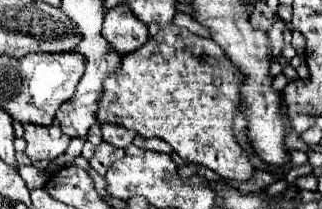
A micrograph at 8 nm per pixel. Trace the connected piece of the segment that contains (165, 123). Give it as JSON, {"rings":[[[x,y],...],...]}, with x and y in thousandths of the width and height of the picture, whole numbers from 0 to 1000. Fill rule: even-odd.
{"rings":[[[519,115],[488,153],[488,172],[469,172],[450,220],[376,268],[376,316],[326,373],[301,574],[407,612],[450,660],[500,660],[525,679],[568,766],[643,794],[705,861],[773,861],[792,813],[755,708],[736,689],[717,612],[742,498],[742,373],[742,335],[661,191]],[[674,373],[686,373],[686,411],[668,411]]]}

